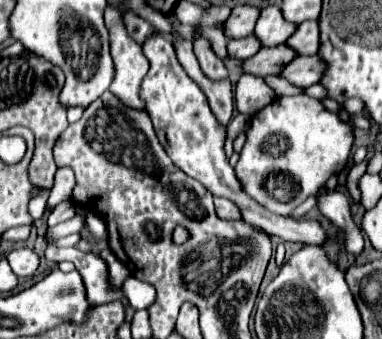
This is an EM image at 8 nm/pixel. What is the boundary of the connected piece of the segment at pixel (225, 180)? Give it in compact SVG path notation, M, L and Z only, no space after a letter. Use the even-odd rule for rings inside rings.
M158 33L156 37L148 37L144 43L144 55L150 61L150 71L146 73L142 81L142 97L148 109L148 115L154 123L156 135L172 159L176 167L180 167L186 175L200 181L214 197L226 197L230 199L242 213L242 219L248 221L254 227L264 229L270 235L276 235L284 241L300 241L306 245L322 245L324 243L324 231L318 225L318 221L308 219L290 219L276 213L270 213L260 203L256 203L240 185L240 181L234 175L234 169L226 161L224 155L224 139L226 139L226 127L222 127L216 117L212 115L208 107L208 99L200 85L184 71L180 61L176 59L176 51L172 45L172 39L168 35Z

